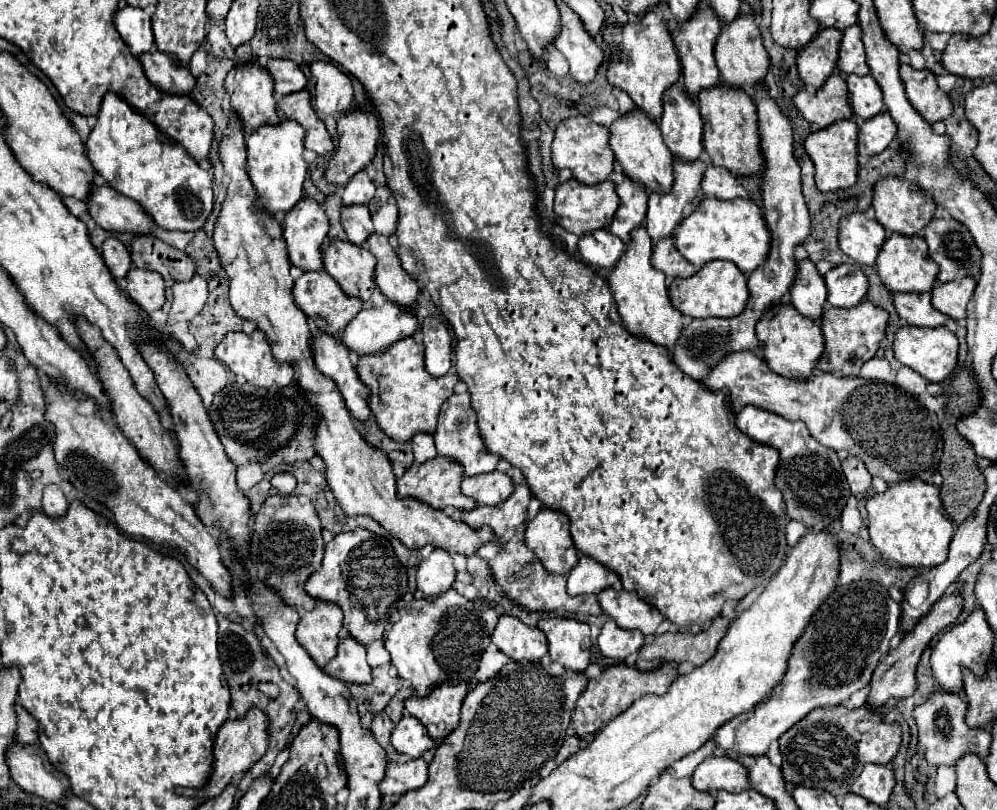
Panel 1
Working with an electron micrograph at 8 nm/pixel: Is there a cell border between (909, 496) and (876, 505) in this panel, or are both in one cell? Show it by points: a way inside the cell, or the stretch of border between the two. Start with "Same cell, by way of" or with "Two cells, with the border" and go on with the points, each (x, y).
Same cell, by way of (895, 503)

